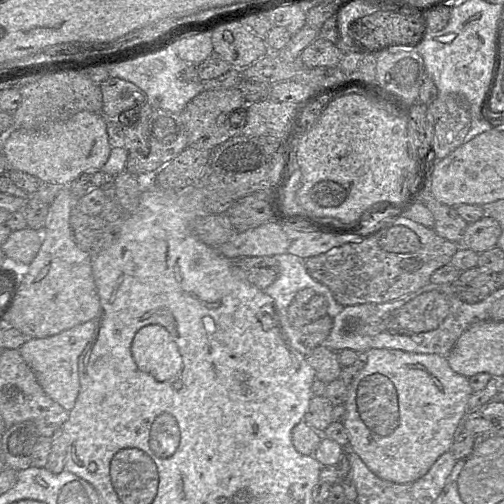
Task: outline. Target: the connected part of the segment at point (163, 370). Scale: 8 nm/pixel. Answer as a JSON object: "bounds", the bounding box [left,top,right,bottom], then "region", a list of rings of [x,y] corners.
{"bounds":[131,325,182,382],"region":[[[162,325],[142,327],[134,336],[131,349],[138,368],[160,382],[176,376],[182,367],[178,345]]]}

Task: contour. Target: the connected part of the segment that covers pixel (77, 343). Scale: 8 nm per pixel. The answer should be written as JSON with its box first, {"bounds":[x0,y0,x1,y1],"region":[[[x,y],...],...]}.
{"bounds":[19,320,95,411],"region":[[[90,320],[51,337],[28,339],[19,348],[21,356],[36,375],[45,393],[67,411],[74,407],[78,397],[78,361],[94,331],[95,322]]]}

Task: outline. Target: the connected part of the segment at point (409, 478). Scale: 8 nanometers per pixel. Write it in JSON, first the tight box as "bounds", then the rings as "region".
{"bounds":[343,348,473,484],"region":[[[390,348],[370,349],[366,352],[365,366],[347,388],[343,422],[349,438],[346,450],[357,454],[383,480],[397,484],[414,482],[424,476],[441,455],[450,451],[473,393],[469,378],[454,372],[447,356]]]}

